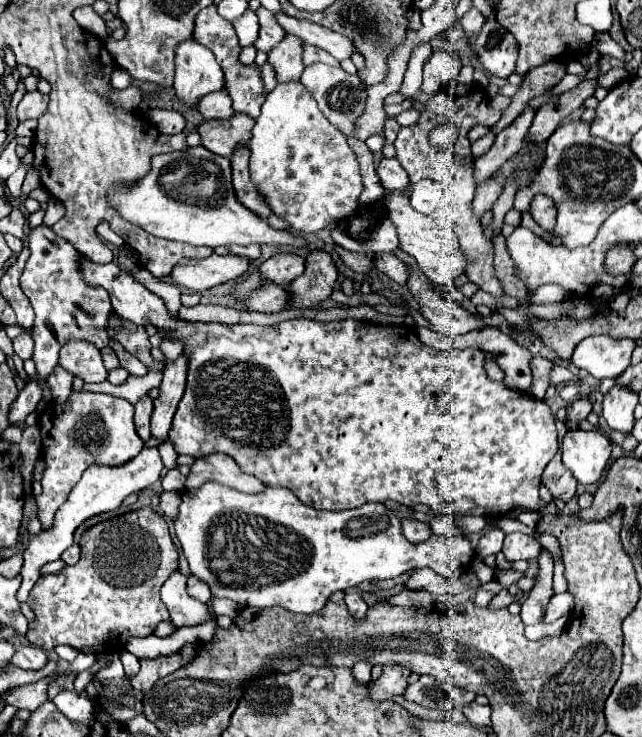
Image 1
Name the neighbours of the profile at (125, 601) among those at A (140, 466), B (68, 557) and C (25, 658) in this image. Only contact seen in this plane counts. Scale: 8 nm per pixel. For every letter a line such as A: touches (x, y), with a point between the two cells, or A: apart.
A: touches (33, 586)
B: touches (79, 557)
C: touches (38, 646)

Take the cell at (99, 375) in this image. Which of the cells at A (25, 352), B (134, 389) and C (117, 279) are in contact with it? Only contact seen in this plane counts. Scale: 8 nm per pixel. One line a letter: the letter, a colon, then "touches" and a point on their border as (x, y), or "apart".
A: apart
B: touches (95, 382)
C: apart

